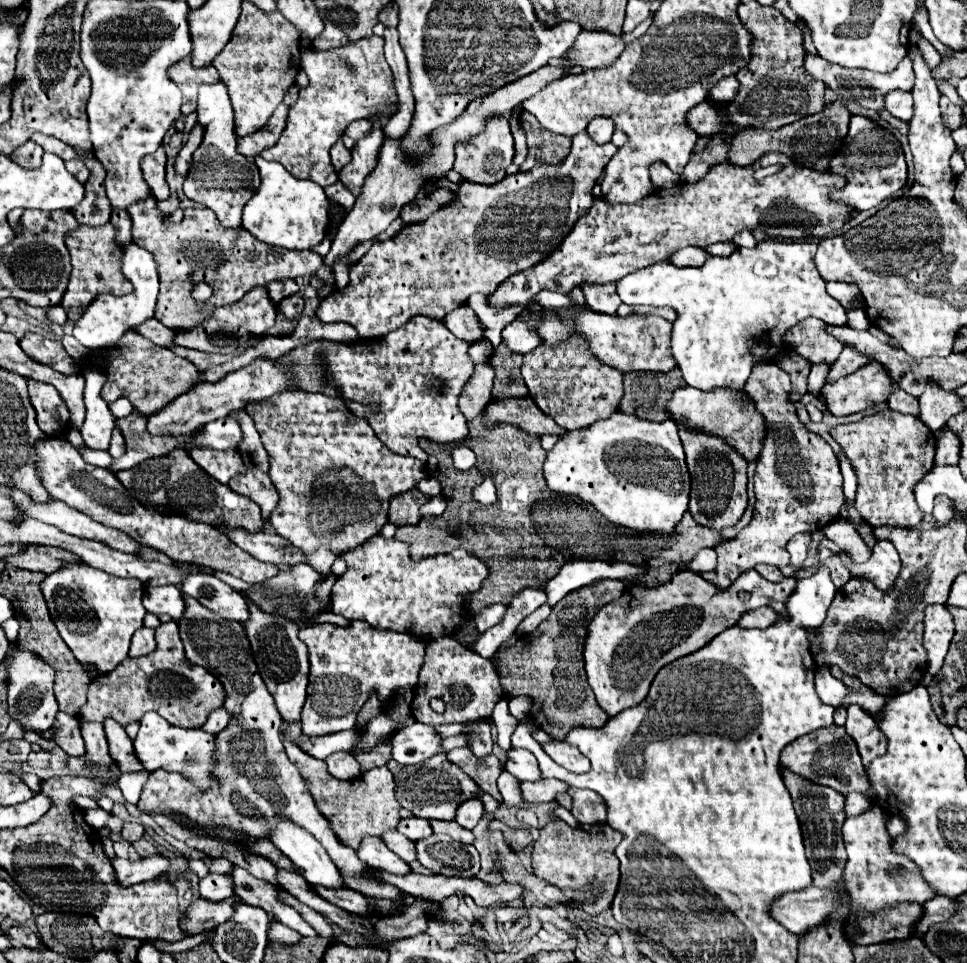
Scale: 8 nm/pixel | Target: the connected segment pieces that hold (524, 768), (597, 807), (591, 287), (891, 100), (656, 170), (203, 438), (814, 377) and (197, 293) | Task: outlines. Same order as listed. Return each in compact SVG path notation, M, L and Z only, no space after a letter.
M510 748L508 760L504 762L504 768L516 776L518 780L542 780L542 772L538 768L538 760L532 756L532 752L522 750L522 748Z
M570 788L568 794L574 800L572 814L580 824L602 824L606 822L606 804L604 798L592 790L580 790L580 788Z
M584 284L584 296L588 308L604 314L616 314L616 308L622 304L616 296L616 284Z
M894 90L885 96L885 109L896 118L910 120L913 115L913 97L911 92Z
M656 162L650 166L650 178L652 178L652 184L656 190L674 188L680 182L680 176L674 174L664 162Z
M220 418L220 420L204 424L194 434L194 440L202 448L228 450L228 448L236 448L236 444L240 442L240 436L242 436L242 430L236 424L236 420L232 420L232 418Z
M826 364L812 365L808 376L808 394L810 394L810 396L816 398L816 392L820 392L820 389L826 381L829 368L830 366L826 366Z
M198 282L198 284L194 284L194 288L192 288L190 294L192 294L194 300L204 302L204 300L210 300L210 296L212 296L212 288L210 288L208 284L204 284L204 282Z

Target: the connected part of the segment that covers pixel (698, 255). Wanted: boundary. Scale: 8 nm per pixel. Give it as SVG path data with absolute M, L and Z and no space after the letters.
M688 246L680 252L676 252L676 256L672 256L672 264L676 264L676 266L702 266L708 258L710 258L710 254L704 248Z

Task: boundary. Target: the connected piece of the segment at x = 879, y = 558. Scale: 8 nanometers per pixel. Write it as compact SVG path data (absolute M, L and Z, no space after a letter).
M876 540L872 556L864 564L854 562L848 552L838 552L838 556L852 578L874 582L874 586L884 592L890 592L894 588L894 580L900 574L900 556L890 540Z

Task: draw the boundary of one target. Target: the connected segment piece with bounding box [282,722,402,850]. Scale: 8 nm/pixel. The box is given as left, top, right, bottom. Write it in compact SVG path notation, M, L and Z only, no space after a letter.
M286 722L286 734L282 736L284 740L284 748L286 754L290 758L290 762L300 770L308 790L312 792L320 812L324 812L324 816L328 816L334 832L340 836L340 840L344 840L344 844L348 844L350 848L360 848L362 838L364 836L382 836L384 832L396 830L398 822L400 822L400 802L396 800L396 782L392 772L386 766L380 768L372 768L368 772L364 772L360 778L356 780L336 780L332 776L328 776L324 762L308 756L298 744L296 744L296 736L302 736L302 726L300 722Z

